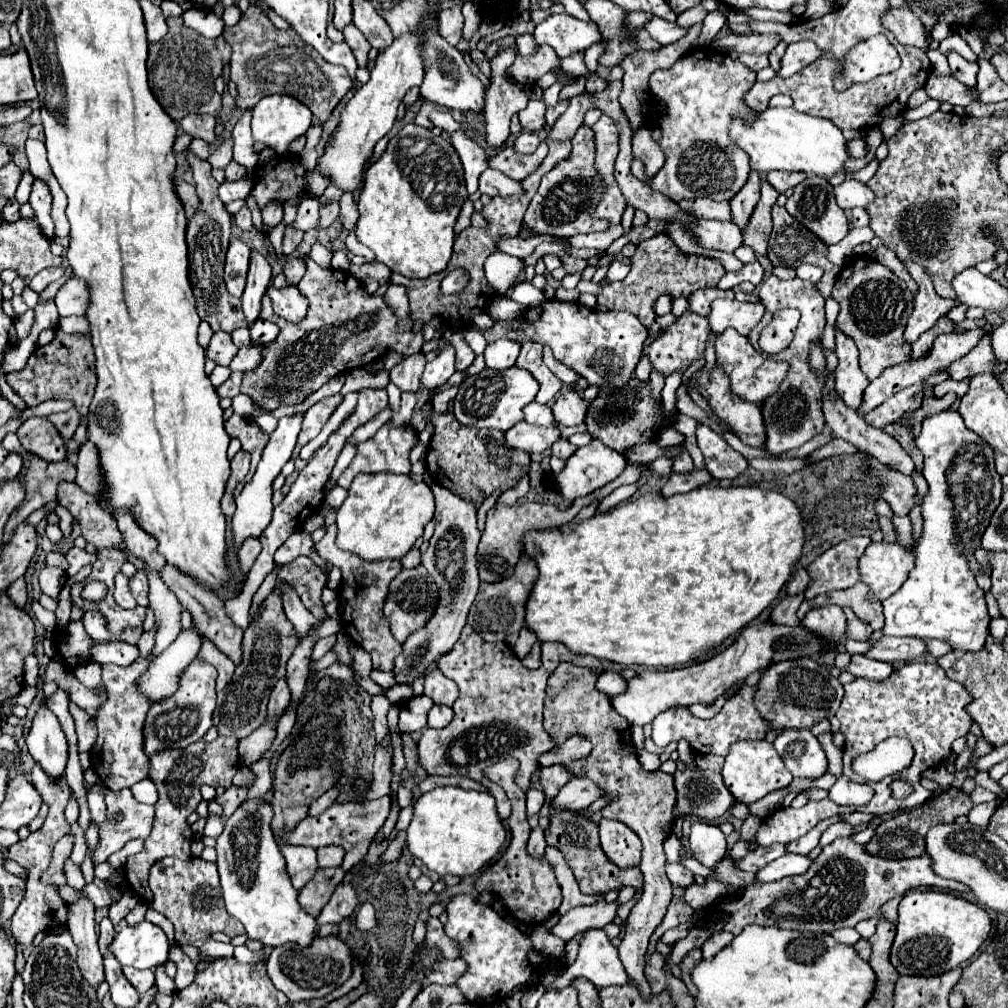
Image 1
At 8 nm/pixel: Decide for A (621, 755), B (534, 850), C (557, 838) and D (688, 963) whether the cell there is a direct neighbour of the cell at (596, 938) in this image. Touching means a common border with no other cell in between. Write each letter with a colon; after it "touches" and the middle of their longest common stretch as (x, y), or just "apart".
A: touches (622, 964)
B: apart
C: apart
D: apart

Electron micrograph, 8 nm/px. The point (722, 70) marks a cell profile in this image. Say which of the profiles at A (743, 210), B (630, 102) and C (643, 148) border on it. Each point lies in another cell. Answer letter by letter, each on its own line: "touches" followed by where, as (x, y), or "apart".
A: touches (741, 186)
B: touches (664, 68)
C: touches (664, 159)

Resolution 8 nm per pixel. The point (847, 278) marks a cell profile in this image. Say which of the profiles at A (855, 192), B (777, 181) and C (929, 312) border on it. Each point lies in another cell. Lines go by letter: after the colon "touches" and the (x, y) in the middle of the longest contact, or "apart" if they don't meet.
A: apart
B: apart
C: touches (907, 322)

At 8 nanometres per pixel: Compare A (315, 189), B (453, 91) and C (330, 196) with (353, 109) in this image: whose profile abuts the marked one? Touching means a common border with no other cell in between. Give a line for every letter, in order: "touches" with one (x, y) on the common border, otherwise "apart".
A: touches (319, 172)
B: touches (422, 63)
C: touches (334, 183)

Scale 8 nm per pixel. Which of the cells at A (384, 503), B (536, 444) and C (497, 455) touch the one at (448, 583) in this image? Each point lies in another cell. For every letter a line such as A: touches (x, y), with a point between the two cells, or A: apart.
A: touches (434, 501)
B: apart
C: touches (456, 493)

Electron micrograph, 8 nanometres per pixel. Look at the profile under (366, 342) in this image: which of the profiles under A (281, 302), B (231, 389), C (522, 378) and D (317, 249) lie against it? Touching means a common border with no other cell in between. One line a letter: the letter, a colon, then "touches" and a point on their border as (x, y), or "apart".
A: touches (282, 317)
B: touches (241, 383)
C: apart
D: touches (319, 263)

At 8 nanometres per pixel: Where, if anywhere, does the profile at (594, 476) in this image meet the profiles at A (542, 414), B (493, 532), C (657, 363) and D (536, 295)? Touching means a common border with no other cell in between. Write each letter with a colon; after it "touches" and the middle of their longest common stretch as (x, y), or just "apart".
A: apart
B: touches (602, 486)
C: apart
D: apart

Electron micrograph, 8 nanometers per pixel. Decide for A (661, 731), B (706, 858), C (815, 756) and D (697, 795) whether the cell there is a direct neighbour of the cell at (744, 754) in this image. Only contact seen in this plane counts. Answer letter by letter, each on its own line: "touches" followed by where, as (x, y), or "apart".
A: touches (742, 740)
B: apart
C: touches (783, 761)
D: touches (727, 788)

